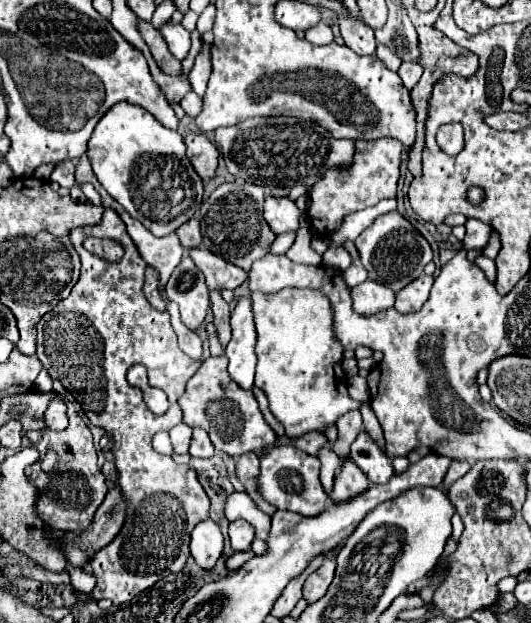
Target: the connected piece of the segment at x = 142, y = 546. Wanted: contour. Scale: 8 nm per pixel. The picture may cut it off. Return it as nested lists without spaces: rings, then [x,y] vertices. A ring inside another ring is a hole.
[[[105,209],[99,225],[73,229],[71,241],[83,263],[81,277],[71,295],[39,321],[37,357],[51,379],[57,379],[75,397],[89,421],[113,437],[119,485],[123,497],[129,501],[129,509],[121,533],[91,557],[89,571],[97,577],[95,599],[111,599],[113,605],[121,605],[159,579],[181,571],[189,559],[193,527],[209,519],[209,497],[191,465],[177,465],[169,455],[155,453],[151,447],[151,437],[157,431],[171,431],[181,423],[177,399],[201,361],[193,361],[177,347],[169,313],[159,313],[145,301],[141,287],[147,265],[141,261],[125,223],[113,209]],[[85,237],[111,237],[123,245],[125,255],[117,263],[103,261],[85,251]],[[135,363],[147,367],[151,387],[167,393],[167,413],[151,413],[143,403],[143,391],[127,383],[127,369]]]

